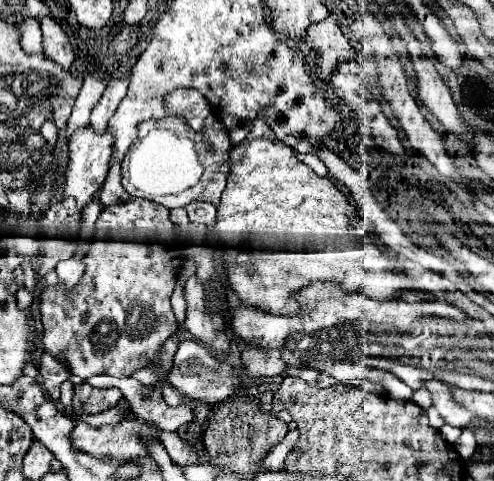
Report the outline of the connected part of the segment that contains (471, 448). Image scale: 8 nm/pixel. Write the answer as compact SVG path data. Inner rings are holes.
M462 429L462 435L458 437L458 441L452 445L454 451L462 457L462 459L470 459L476 451L476 439L474 439L474 433L470 429Z

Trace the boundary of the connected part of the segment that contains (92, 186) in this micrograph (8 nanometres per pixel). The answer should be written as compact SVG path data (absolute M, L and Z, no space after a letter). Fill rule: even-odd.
M84 125L80 129L76 129L70 137L70 163L68 163L68 171L66 171L66 183L64 183L64 197L74 197L78 207L82 209L92 195L96 193L96 189L104 183L106 173L108 173L108 159L112 155L112 143L114 143L114 135L108 131L96 133L92 129L92 125Z

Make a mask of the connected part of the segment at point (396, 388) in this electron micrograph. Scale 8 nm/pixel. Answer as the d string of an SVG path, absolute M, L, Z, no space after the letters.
M392 373L382 374L382 382L382 387L389 393L390 397L406 401L411 399L413 390Z

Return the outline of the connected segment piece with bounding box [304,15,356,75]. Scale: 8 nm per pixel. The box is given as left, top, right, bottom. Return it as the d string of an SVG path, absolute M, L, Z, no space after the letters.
M328 15L324 21L308 27L304 43L318 55L318 65L316 65L318 75L322 73L322 63L350 61L356 57L356 49L342 33L336 15Z

